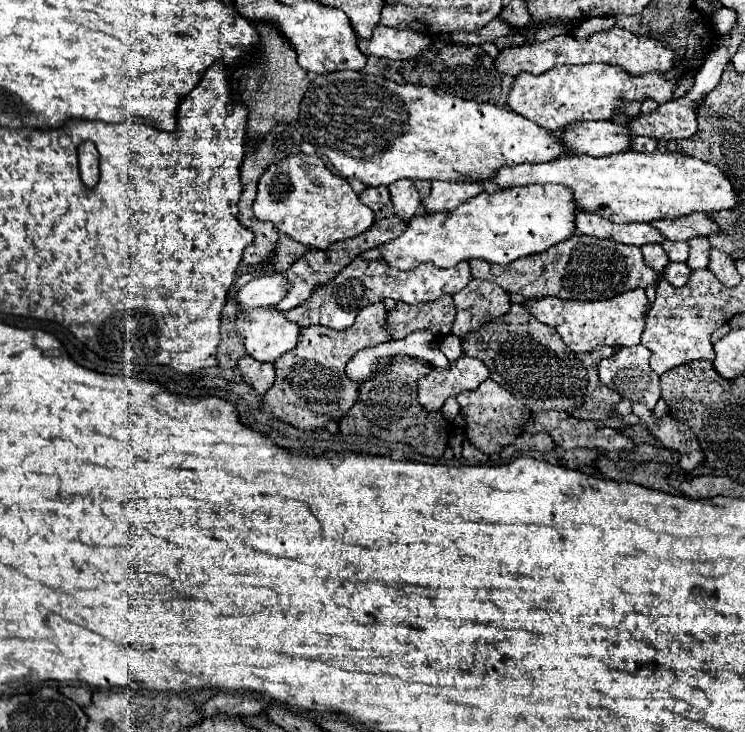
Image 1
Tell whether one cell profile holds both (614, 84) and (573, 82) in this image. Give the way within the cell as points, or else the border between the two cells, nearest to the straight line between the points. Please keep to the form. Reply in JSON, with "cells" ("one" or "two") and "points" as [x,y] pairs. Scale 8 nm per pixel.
{"cells":"one","points":[[594,83]]}

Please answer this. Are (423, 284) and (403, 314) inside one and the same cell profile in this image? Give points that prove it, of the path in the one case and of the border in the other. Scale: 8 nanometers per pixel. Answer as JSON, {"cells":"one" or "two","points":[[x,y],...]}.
{"cells":"two","points":[[397,302],[405,302],[405,304],[410,305],[420,303],[433,303],[435,300],[440,300],[443,296],[452,295]]}

